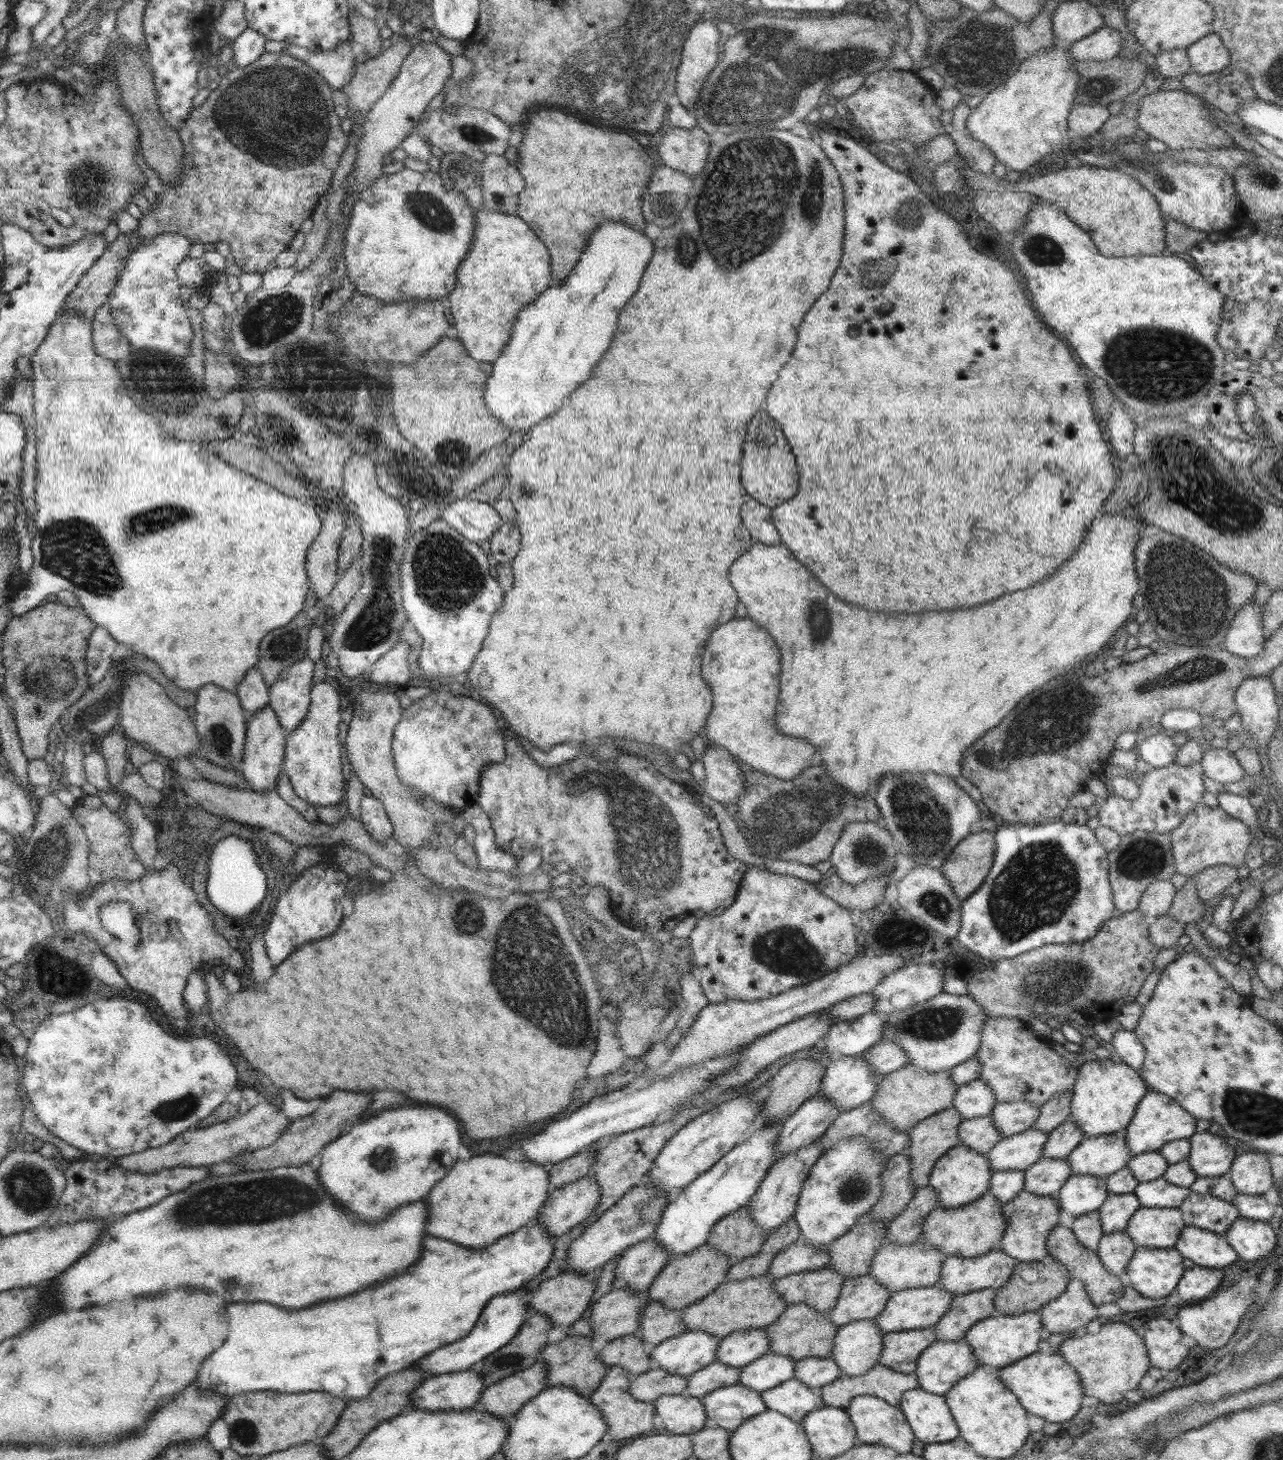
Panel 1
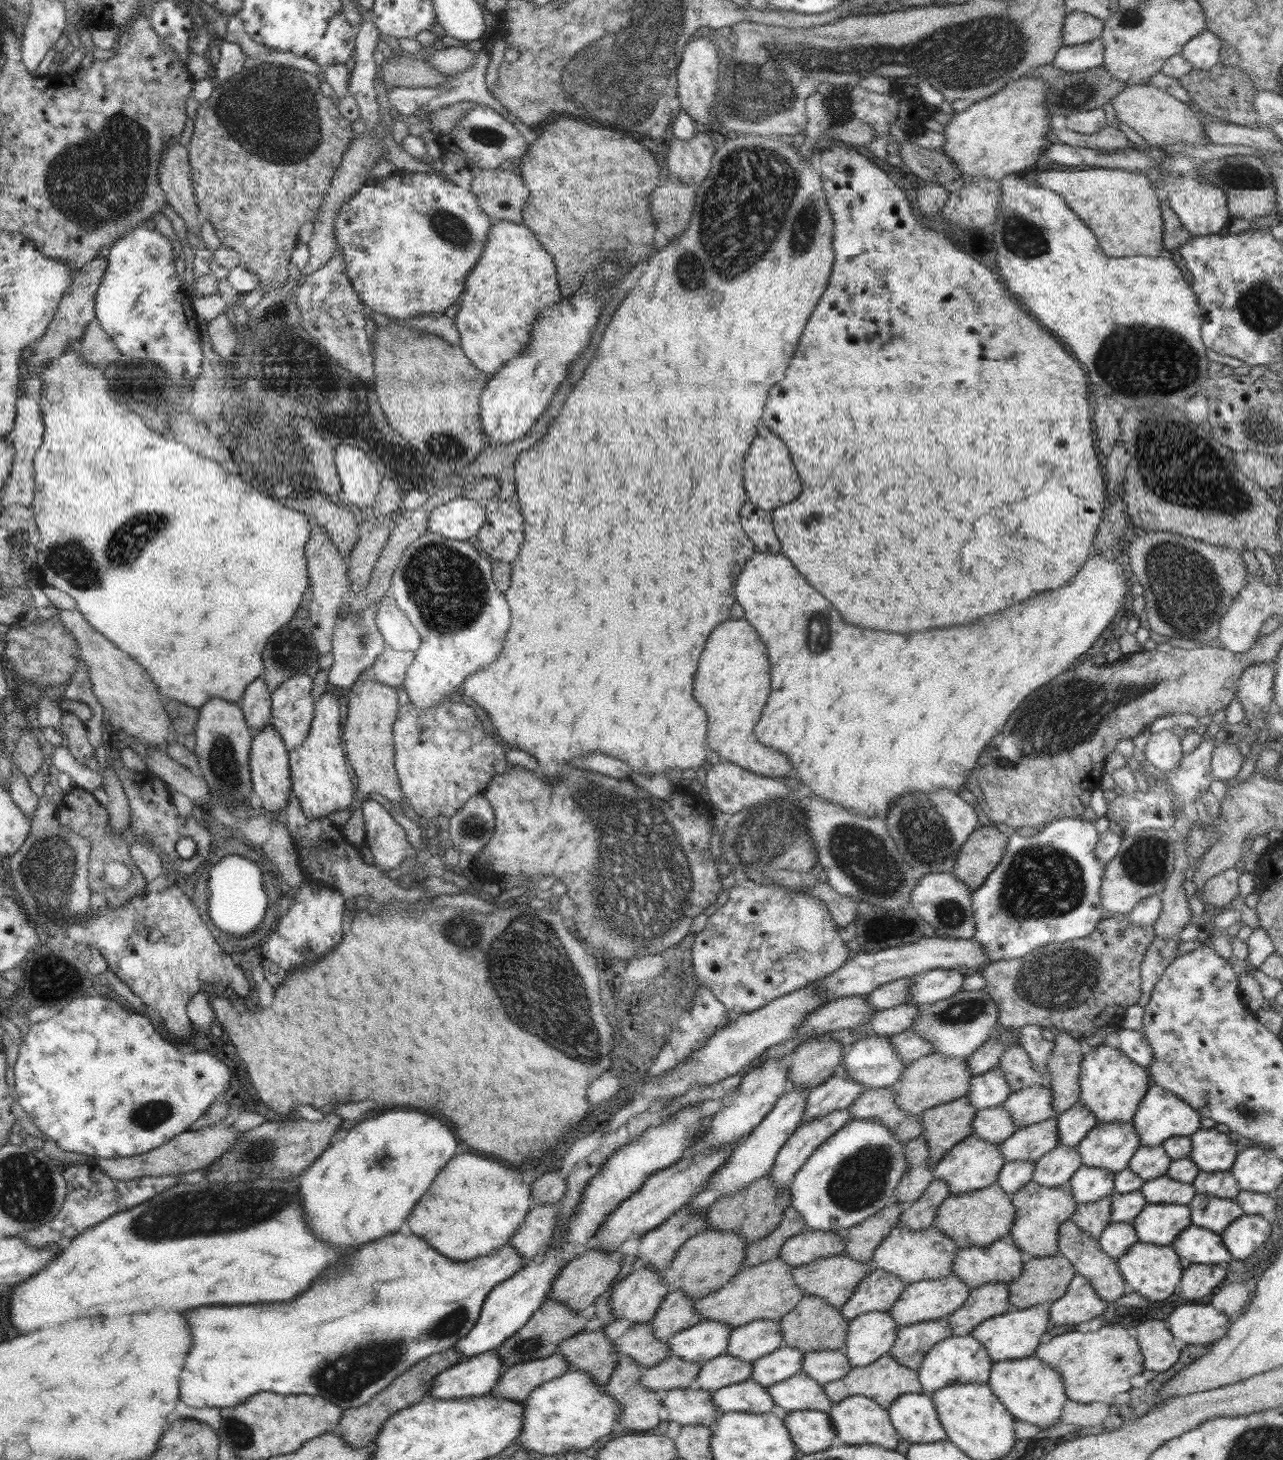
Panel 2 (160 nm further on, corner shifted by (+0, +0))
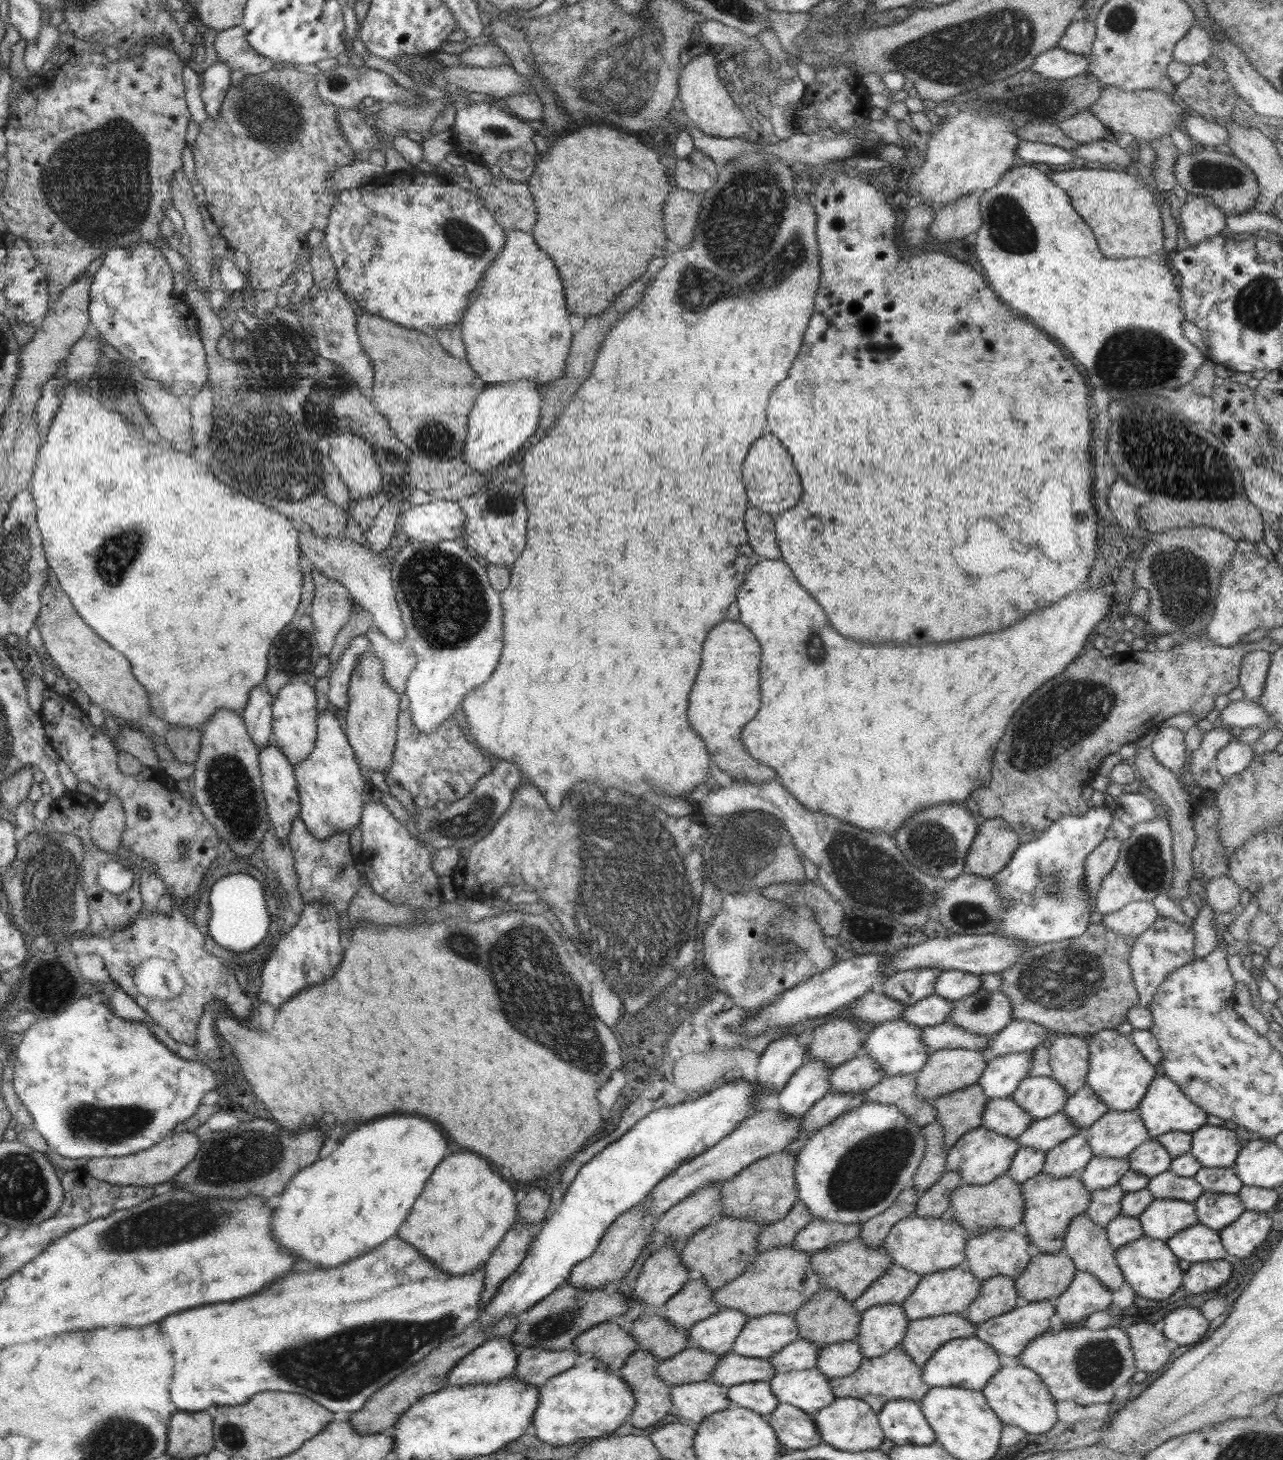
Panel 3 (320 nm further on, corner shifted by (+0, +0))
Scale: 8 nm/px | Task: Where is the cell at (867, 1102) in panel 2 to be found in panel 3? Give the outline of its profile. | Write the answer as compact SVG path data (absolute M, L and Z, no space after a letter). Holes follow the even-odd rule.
M912 1074L885 1075L876 1086L864 1092L865 1100L896 1105L896 1108L899 1108L911 1123L924 1128L937 1120L938 1111L930 1101L921 1099L916 1094L916 1087L916 1080Z

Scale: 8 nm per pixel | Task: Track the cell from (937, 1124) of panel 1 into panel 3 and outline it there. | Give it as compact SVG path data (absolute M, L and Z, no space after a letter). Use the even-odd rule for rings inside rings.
M978 1083L930 1101L938 1111L936 1121L943 1126L946 1148L950 1149L965 1132L981 1125L988 1101Z

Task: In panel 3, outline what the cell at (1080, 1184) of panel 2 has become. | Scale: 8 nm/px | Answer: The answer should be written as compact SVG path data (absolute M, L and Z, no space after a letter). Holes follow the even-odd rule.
M1093 1155L1079 1179L1092 1192L1118 1184L1120 1177L1130 1169L1127 1157L1116 1158Z

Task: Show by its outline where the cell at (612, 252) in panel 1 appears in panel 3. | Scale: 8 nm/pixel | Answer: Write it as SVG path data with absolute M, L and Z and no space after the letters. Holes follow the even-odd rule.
M510 380L486 386L469 414L464 463L482 476L491 476L498 465L506 464L536 432L543 401L544 396L533 380Z

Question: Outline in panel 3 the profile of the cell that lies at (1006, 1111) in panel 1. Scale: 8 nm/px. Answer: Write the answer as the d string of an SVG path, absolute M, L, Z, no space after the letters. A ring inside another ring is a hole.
M1051 1076L1026 1077L1011 1094L1033 1120L1040 1120L1062 1112L1067 1094Z

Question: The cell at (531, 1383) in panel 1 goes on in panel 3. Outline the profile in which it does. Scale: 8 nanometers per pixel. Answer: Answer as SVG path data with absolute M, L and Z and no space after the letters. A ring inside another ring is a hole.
M528 1347L518 1350L514 1377L537 1388L546 1384L552 1376L572 1368L580 1358L574 1348L568 1350L552 1350L538 1347Z

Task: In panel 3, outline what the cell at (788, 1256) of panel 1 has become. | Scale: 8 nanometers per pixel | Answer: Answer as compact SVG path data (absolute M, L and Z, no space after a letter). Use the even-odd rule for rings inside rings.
M813 1218L796 1235L793 1246L811 1256L826 1246L858 1239L861 1236L861 1224L826 1222Z

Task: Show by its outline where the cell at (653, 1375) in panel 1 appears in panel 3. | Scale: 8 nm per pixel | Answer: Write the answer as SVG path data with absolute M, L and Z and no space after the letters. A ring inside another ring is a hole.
M688 1346L672 1358L657 1363L657 1375L669 1386L710 1380L722 1356L710 1354L698 1346Z

